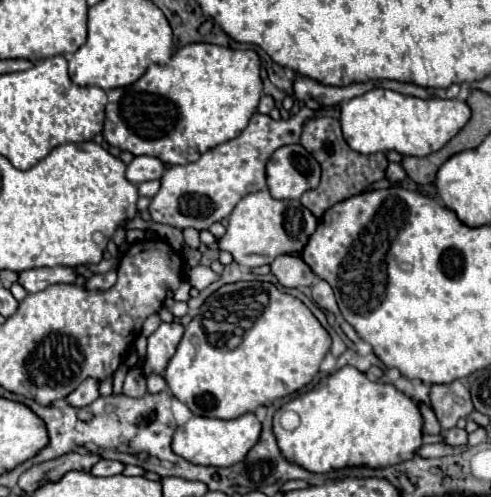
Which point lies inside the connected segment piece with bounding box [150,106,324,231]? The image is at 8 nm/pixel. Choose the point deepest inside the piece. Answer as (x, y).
(197, 194)

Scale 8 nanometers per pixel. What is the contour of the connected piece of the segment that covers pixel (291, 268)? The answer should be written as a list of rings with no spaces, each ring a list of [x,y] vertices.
[[[280,255],[272,261],[270,269],[282,287],[304,289],[304,287],[314,285],[316,281],[316,275],[310,271],[310,267],[306,267],[306,263],[300,257]]]

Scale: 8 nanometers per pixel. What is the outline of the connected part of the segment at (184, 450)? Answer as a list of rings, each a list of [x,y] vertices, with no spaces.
[[[246,413],[230,421],[212,419],[212,417],[194,417],[176,429],[172,447],[176,455],[184,457],[190,463],[230,467],[234,463],[240,463],[248,455],[248,451],[258,443],[260,431],[262,431],[262,425],[254,413]]]

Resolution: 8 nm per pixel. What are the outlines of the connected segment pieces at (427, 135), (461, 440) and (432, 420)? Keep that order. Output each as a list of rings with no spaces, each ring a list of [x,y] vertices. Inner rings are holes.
[[[372,89],[342,103],[340,125],[346,143],[364,155],[398,151],[402,155],[426,157],[442,149],[468,123],[470,107],[460,99],[418,99],[388,89]]]
[[[452,427],[452,429],[444,431],[444,441],[448,445],[464,445],[464,443],[468,443],[468,433],[466,433],[466,429]]]
[[[420,405],[420,411],[422,411],[422,417],[424,417],[424,433],[430,433],[430,435],[436,435],[442,431],[438,419],[434,417],[434,411],[426,405]]]

